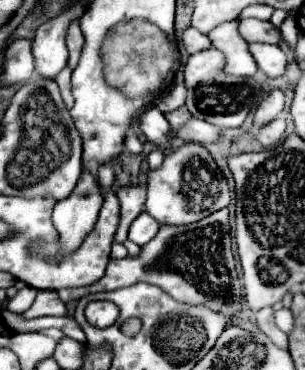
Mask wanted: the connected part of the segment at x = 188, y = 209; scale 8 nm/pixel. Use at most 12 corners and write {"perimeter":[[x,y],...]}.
{"perimeter":[[183,144],[149,172],[145,210],[185,226],[229,204],[213,156]]}

